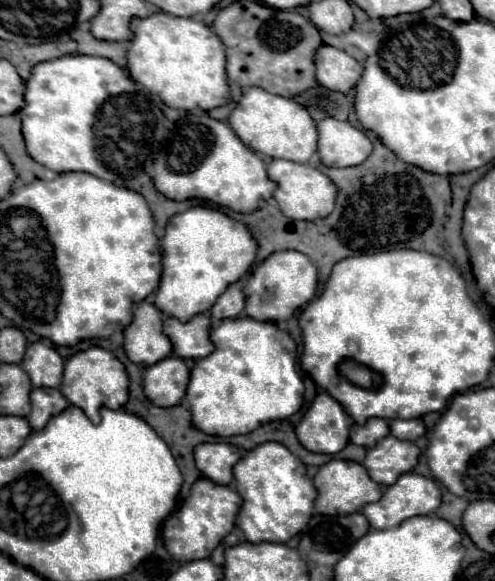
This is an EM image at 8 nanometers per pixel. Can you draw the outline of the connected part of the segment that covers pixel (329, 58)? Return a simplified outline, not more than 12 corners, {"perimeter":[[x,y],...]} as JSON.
{"perimeter":[[322,45],[314,55],[316,81],[348,93],[360,63],[346,51]]}

